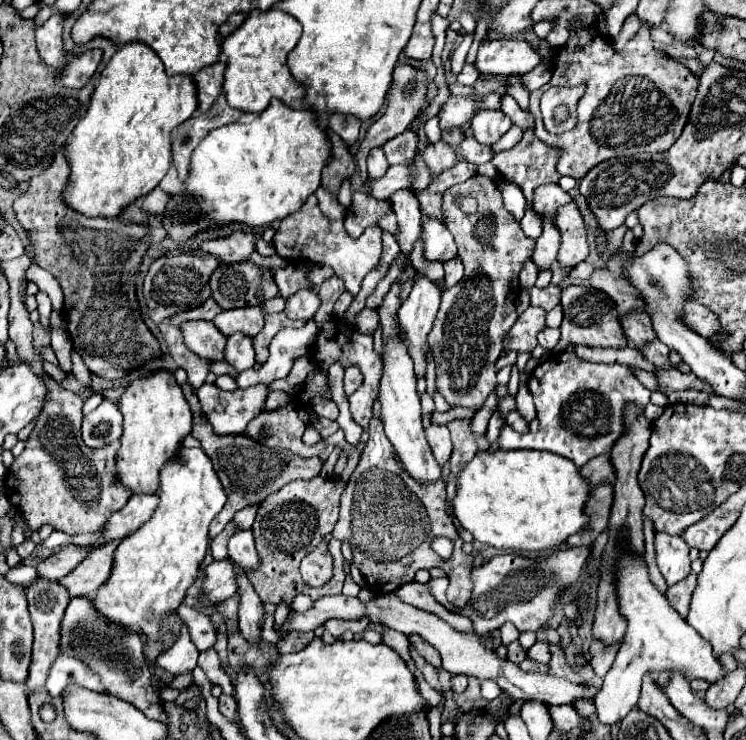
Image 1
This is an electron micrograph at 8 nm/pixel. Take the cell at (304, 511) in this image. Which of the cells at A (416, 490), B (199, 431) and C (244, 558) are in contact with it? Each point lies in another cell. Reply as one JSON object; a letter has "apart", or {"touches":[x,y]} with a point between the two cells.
{"A":{"touches":[338,507]},"B":{"touches":[286,485]},"C":{"touches":[256,551]}}

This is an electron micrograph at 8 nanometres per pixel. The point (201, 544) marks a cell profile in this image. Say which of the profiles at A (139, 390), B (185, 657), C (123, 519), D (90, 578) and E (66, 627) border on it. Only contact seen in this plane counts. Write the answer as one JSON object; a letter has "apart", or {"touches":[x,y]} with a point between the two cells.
{"A":{"touches":[163,466]},"B":{"touches":[168,643]},"C":{"touches":[148,519]},"D":{"touches":[111,569]},"E":{"touches":[110,618]}}

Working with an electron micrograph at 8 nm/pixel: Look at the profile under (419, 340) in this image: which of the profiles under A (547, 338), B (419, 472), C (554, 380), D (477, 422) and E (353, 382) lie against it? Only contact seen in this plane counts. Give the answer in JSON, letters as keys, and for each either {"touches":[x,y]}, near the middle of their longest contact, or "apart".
{"A":"apart","B":{"touches":[410,358]},"C":"apart","D":"apart","E":"apart"}

